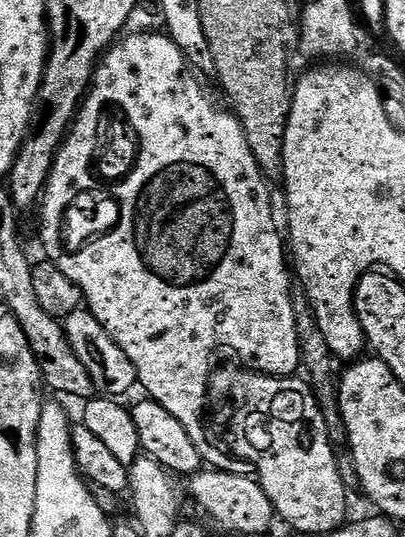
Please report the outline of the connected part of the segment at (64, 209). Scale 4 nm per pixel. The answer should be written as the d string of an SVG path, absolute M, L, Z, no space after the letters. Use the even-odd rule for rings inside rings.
M111 101L107 105L103 117L101 117L99 131L95 133L95 147L93 147L91 159L87 163L89 189L95 195L81 197L81 193L75 195L75 191L61 191L61 201L53 201L53 221L49 221L49 229L57 233L57 243L53 243L53 245L65 247L67 251L71 251L71 247L81 245L91 235L100 233L103 230L103 220L108 223L115 223L117 207L113 203L104 201L107 199L107 183L115 183L120 177L124 182L129 180L129 173L137 165L137 159L135 159L137 133L139 133L137 125L133 122L129 111L126 111L126 109L119 111L119 105L115 101ZM77 197L81 197L81 199L77 199Z

